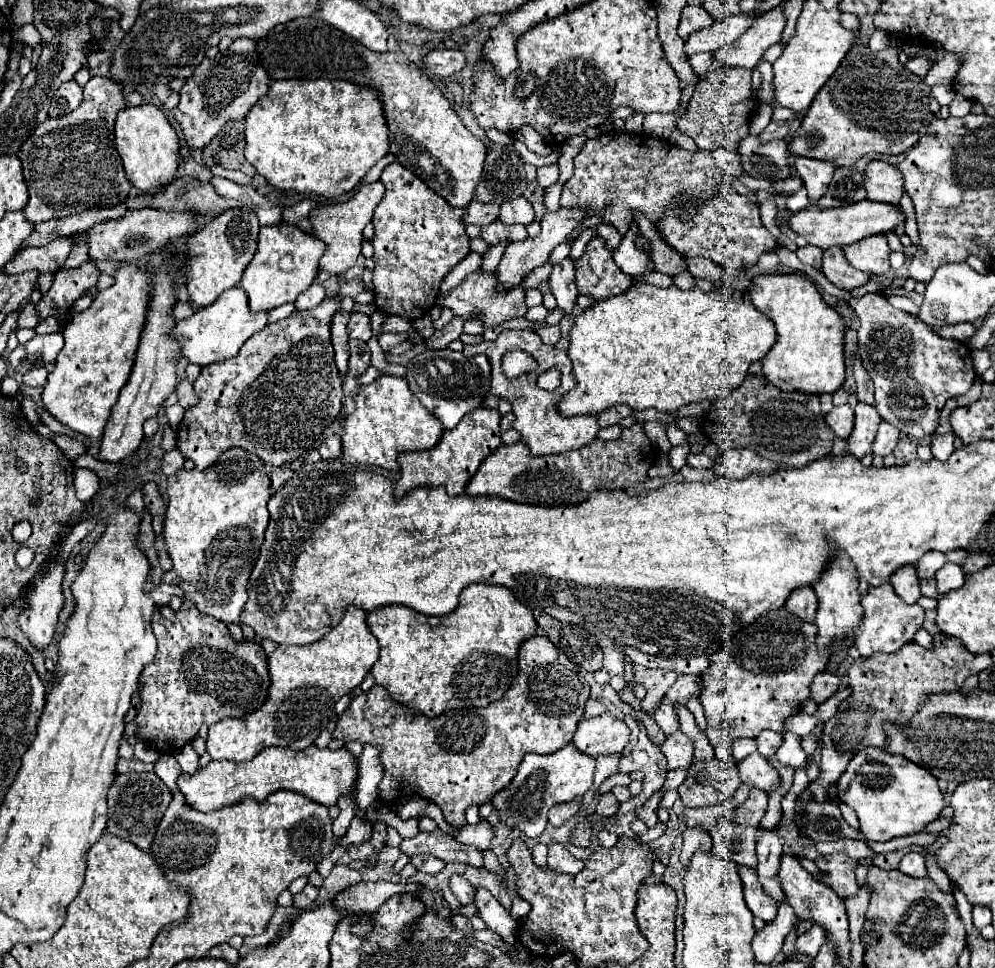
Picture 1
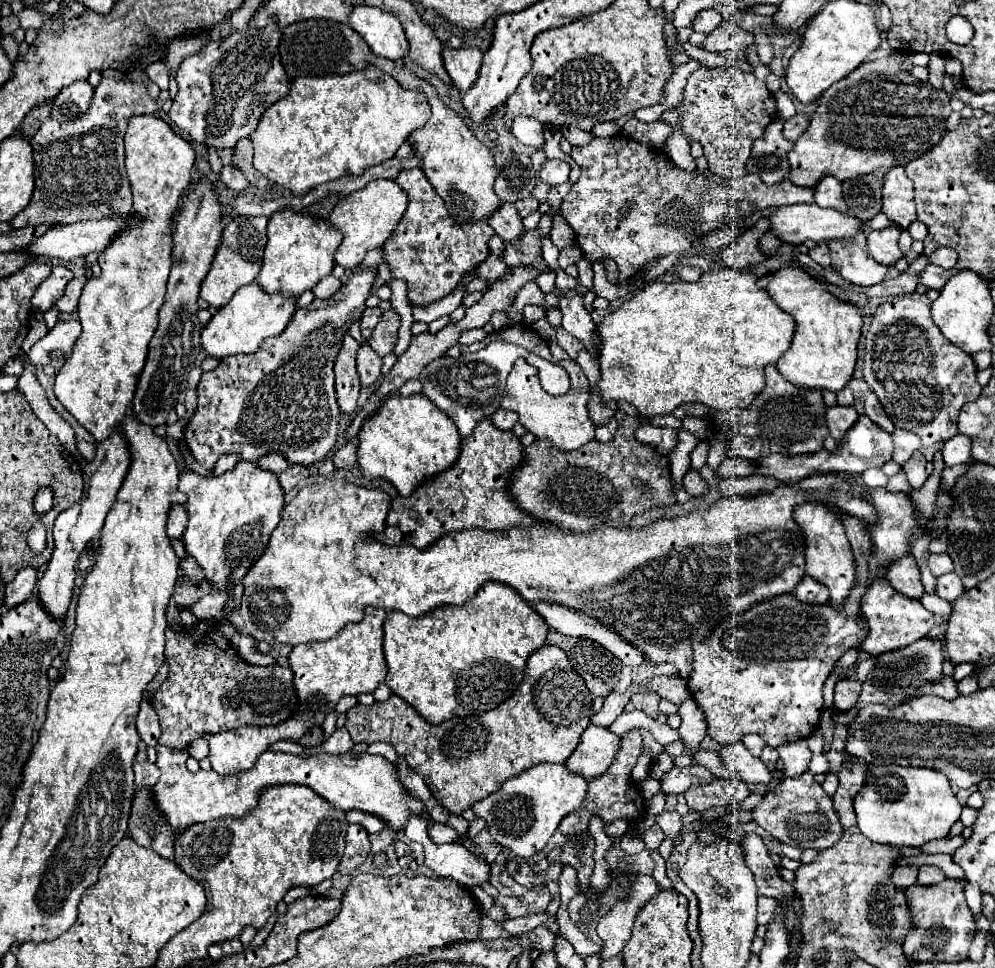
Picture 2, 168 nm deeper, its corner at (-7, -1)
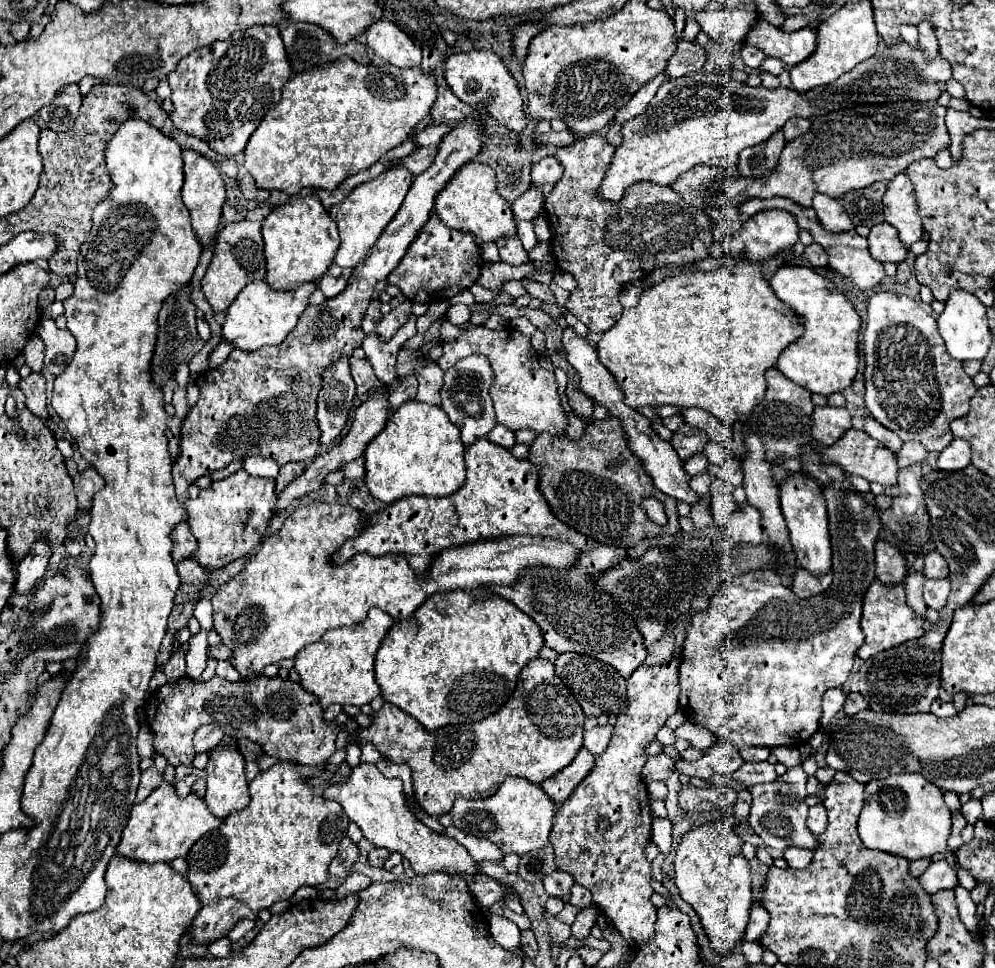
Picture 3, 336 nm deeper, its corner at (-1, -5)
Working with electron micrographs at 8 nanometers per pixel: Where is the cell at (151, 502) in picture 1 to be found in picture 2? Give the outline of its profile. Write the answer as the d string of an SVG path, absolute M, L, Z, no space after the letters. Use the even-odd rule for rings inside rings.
M175 504L171 510L169 510L169 520L167 520L167 534L169 538L181 538L183 530L185 530L185 524L187 524L187 512L183 506Z

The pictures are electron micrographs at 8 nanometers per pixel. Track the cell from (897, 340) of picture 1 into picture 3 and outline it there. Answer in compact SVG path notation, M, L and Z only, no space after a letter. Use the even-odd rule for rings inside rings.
M883 290L871 296L867 306L867 328L865 328L865 406L869 414L893 430L903 442L921 442L929 452L943 452L953 436L949 424L955 418L969 414L969 402L977 392L973 380L963 372L959 360L951 358L945 350L943 338L937 332L937 320L923 310L919 302L905 294Z

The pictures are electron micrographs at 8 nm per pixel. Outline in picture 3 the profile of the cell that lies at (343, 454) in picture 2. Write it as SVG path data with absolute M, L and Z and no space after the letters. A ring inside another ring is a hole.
M361 456L359 460L353 460L351 464L345 464L343 466L343 476L347 480L357 480L357 478L363 478L365 476L365 458Z

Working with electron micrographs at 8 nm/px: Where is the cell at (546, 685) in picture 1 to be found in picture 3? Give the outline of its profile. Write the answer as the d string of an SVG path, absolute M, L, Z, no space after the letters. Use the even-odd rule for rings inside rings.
M535 658L521 670L515 696L511 696L511 700L499 712L485 720L473 724L449 724L435 732L427 732L413 716L407 716L391 704L383 704L383 708L373 716L371 728L357 732L357 738L359 744L371 740L383 758L395 764L407 764L411 768L417 804L429 816L437 818L451 810L455 798L477 800L493 796L507 776L519 776L533 784L541 784L549 776L557 774L563 766L571 764L571 760L583 746L583 720L585 714L579 702L563 684L563 680L555 676L555 666L549 660Z

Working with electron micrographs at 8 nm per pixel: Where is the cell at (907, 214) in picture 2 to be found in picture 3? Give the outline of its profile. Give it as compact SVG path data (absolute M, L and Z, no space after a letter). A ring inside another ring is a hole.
M901 172L887 184L887 192L883 196L883 216L891 226L899 230L899 238L907 248L921 240L923 226L917 212L913 184L907 174Z

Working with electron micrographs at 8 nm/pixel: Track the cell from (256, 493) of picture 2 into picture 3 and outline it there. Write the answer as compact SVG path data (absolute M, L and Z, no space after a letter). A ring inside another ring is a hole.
M245 470L213 482L209 488L201 490L195 500L185 500L185 510L189 514L187 524L199 542L193 560L203 564L207 570L219 570L249 554L267 532L275 500L275 480L257 478Z

